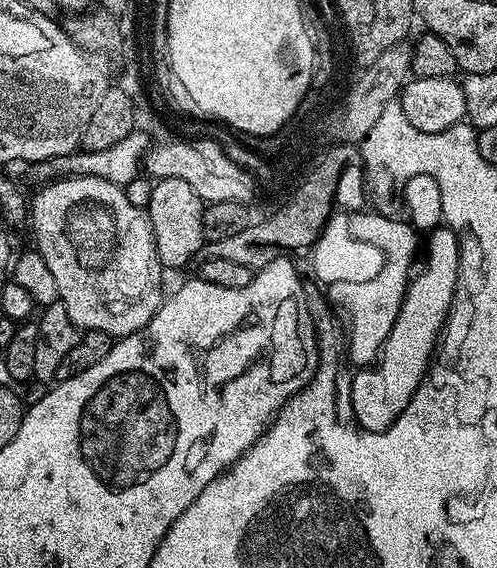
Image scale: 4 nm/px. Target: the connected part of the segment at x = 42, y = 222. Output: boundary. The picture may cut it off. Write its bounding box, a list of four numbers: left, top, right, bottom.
[28,174,164,340]

